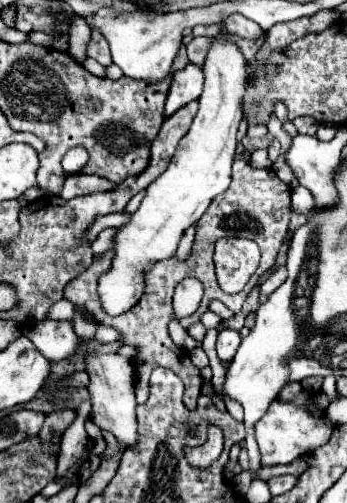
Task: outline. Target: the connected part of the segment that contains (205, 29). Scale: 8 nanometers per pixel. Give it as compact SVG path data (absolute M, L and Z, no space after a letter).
M196 25L196 27L192 29L192 35L184 39L184 45L186 45L190 39L194 39L196 35L218 35L220 31L222 31L220 25Z

